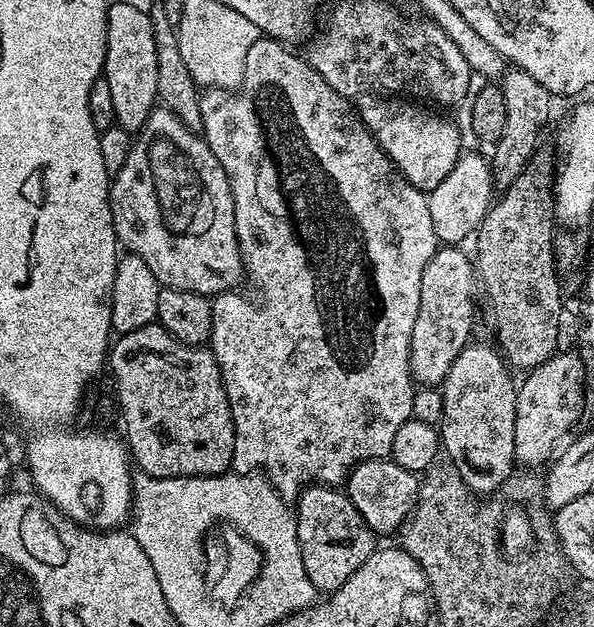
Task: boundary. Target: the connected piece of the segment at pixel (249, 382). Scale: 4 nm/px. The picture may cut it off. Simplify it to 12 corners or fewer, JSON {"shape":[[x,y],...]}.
{"shape":[[302,55],[207,88],[259,301],[211,300],[281,499],[411,419],[414,188]]}

